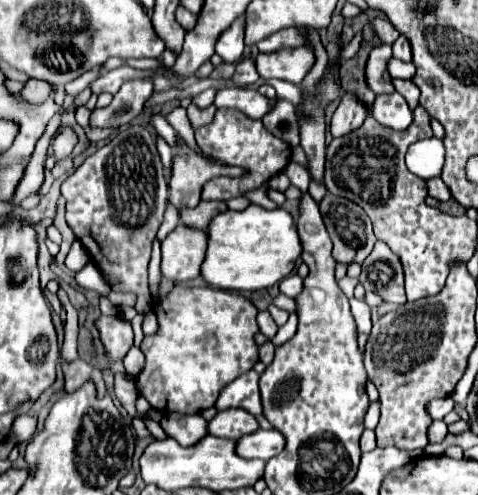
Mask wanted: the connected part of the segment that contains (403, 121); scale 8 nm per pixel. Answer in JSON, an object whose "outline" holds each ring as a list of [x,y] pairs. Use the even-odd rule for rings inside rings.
{"outline":[[[398,92],[386,94],[386,96],[376,96],[372,104],[372,116],[394,130],[406,130],[412,122],[412,110],[408,108],[404,96]]]}

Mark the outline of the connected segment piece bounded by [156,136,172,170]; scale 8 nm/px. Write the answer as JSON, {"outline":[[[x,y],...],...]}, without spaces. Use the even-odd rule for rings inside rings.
{"outline":[[[156,136],[156,146],[158,146],[160,158],[162,158],[162,162],[164,162],[164,168],[170,170],[170,166],[172,166],[172,148],[170,148],[160,136]]]}

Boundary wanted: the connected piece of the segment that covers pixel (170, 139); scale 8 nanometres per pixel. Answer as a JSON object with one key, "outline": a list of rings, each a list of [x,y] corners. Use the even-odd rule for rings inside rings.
{"outline":[[[152,114],[152,116],[150,116],[150,122],[152,122],[152,126],[156,128],[156,132],[158,132],[170,146],[176,142],[176,138],[174,138],[174,136],[176,136],[176,130],[168,124],[168,120],[166,120],[162,114]]]}

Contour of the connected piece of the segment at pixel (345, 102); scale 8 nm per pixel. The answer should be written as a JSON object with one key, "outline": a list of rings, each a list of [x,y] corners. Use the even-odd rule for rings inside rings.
{"outline":[[[344,92],[330,122],[332,136],[338,138],[356,130],[366,120],[366,116],[368,116],[368,106],[362,100],[358,100],[352,92]]]}

